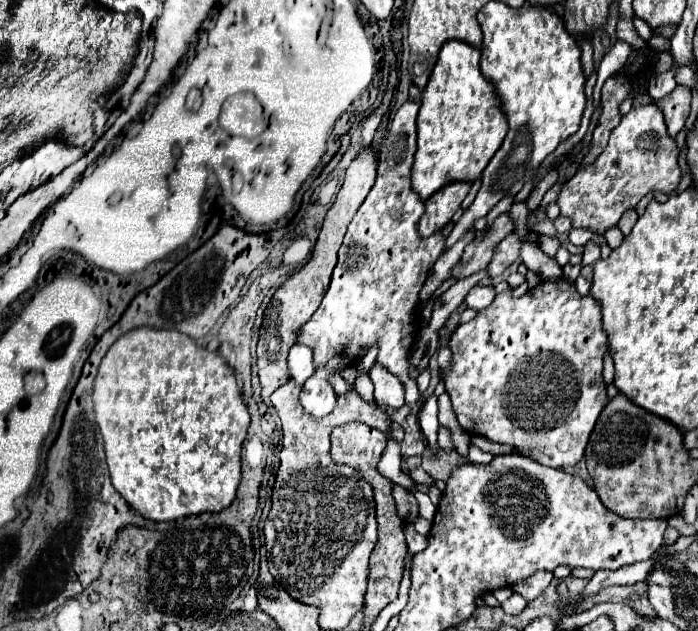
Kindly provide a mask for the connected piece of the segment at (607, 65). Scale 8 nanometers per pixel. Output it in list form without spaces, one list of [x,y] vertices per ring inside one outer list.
[[[617,42],[617,44],[605,54],[601,66],[597,68],[597,74],[599,74],[599,76],[597,76],[597,84],[595,84],[595,90],[593,90],[593,106],[595,106],[595,108],[599,108],[599,104],[601,104],[603,82],[605,82],[611,74],[615,74],[617,70],[621,70],[621,66],[627,62],[629,54],[631,54],[631,46],[625,44],[625,42]]]

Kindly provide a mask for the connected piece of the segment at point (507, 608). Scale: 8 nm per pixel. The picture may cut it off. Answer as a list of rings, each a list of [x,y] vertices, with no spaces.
[[[513,592],[513,596],[501,604],[505,614],[519,614],[519,612],[523,612],[525,606],[527,606],[527,600],[519,592]]]

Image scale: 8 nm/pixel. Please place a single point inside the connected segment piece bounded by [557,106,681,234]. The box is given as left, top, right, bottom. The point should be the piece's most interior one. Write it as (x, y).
(640, 158)

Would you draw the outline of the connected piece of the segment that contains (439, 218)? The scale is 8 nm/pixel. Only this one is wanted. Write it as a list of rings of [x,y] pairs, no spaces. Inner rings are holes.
[[[451,182],[441,190],[437,190],[431,198],[427,198],[425,212],[419,220],[419,234],[423,238],[429,238],[433,232],[441,230],[459,210],[469,188],[471,188],[469,182]]]

